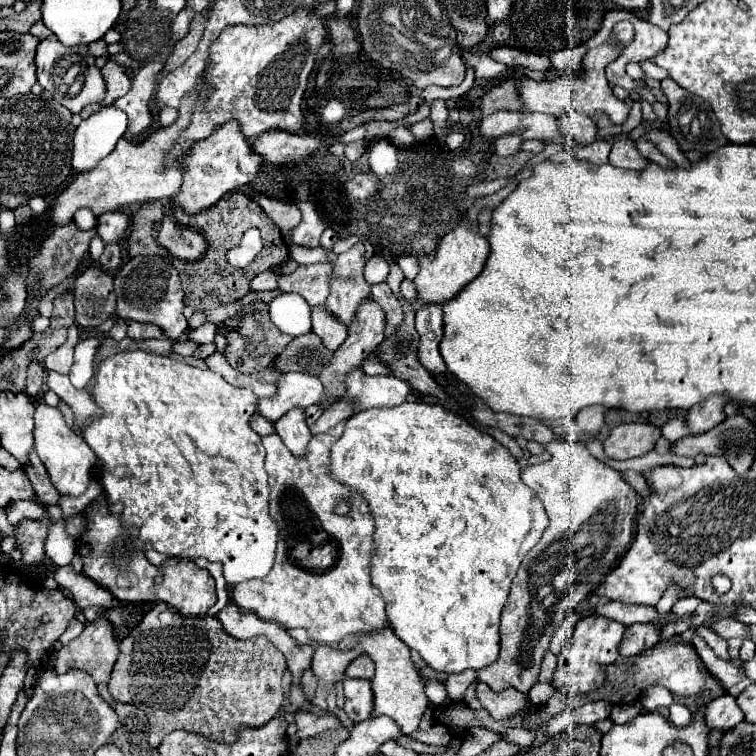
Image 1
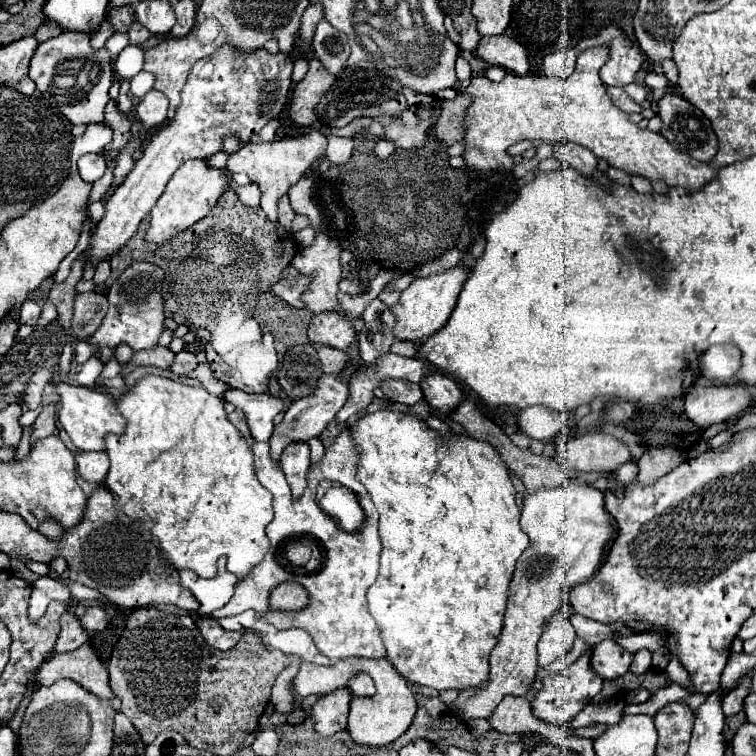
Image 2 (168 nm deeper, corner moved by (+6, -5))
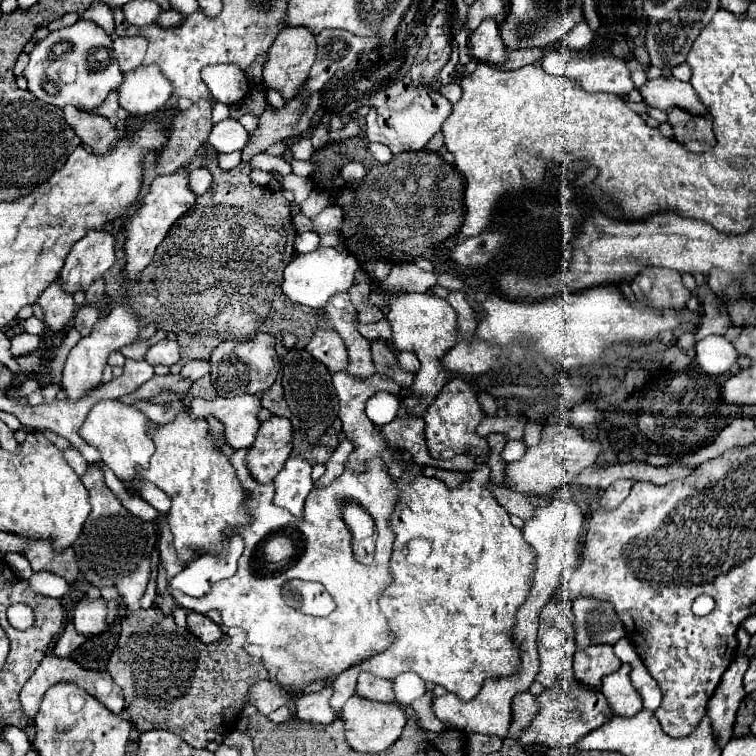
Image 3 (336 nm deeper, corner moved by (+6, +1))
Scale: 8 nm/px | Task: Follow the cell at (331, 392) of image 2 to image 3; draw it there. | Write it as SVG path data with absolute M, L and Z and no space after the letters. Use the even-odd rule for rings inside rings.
M273 416L263 422L249 450L249 468L257 482L273 482L293 450L293 424Z

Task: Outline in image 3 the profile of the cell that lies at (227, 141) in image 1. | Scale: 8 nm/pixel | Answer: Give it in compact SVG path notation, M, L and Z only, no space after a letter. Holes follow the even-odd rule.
M181 168L167 176L157 176L151 182L151 188L149 188L147 196L143 198L139 212L135 212L133 218L129 220L129 224L125 226L125 232L127 232L127 242L125 242L127 278L131 278L131 280L139 278L141 270L153 260L157 246L167 236L171 226L177 222L177 218L181 218L187 210L191 210L195 206L195 200L197 200L197 194L189 188L189 170L187 168Z

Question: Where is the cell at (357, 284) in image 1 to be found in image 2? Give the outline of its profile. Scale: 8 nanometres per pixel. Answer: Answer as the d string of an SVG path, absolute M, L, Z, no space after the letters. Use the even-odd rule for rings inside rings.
M321 312L315 314L309 324L309 342L311 344L325 344L343 352L349 352L355 340L353 326L335 312Z

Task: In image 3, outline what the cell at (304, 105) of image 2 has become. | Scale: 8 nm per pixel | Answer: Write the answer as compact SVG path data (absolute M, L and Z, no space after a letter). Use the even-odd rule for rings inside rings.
M301 86L299 94L285 102L283 108L271 108L267 104L265 112L259 116L259 128L249 136L247 146L243 148L243 162L249 162L251 156L263 152L267 146L281 142L285 138L301 136L311 128L311 118L319 108L319 94L305 94L305 86Z

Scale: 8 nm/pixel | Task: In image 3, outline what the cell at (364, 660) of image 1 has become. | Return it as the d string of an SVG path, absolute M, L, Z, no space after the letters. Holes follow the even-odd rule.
M363 672L357 682L357 694L369 700L379 700L379 702L397 702L393 694L393 682L377 678L369 672Z

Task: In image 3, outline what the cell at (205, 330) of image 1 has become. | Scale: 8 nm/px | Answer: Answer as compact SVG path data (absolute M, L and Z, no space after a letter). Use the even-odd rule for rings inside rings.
M161 340L157 342L145 356L145 360L149 364L165 364L165 366L173 366L179 360L179 344L177 340Z

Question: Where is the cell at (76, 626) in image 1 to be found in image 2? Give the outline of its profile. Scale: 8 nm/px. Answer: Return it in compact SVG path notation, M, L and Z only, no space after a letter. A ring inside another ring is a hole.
M73 610L63 612L61 614L61 632L59 632L59 638L57 638L57 644L55 644L55 652L57 654L73 652L89 640L91 640L91 632L87 632L81 626L77 614Z

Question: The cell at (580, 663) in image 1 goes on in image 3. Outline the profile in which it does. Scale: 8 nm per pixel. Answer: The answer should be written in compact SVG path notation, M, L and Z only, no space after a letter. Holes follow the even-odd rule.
M559 680L553 688L545 688L537 696L537 706L539 710L535 720L527 730L521 730L521 736L517 738L519 746L537 742L537 744L547 744L551 748L571 748L585 734L589 734L589 730L595 730L597 726L605 724L611 718L609 706L603 694L587 684L581 684L579 680L573 680L571 684L567 684L565 680Z

